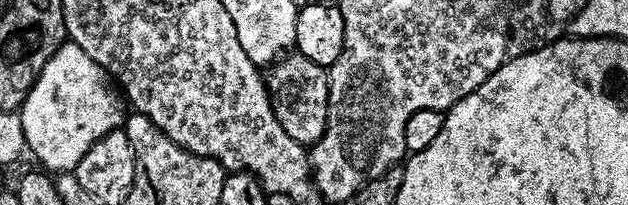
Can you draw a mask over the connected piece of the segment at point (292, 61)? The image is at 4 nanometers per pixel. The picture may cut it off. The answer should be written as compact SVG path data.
M288 53L267 68L266 86L278 125L299 143L311 145L319 141L328 120L327 70L304 55Z

